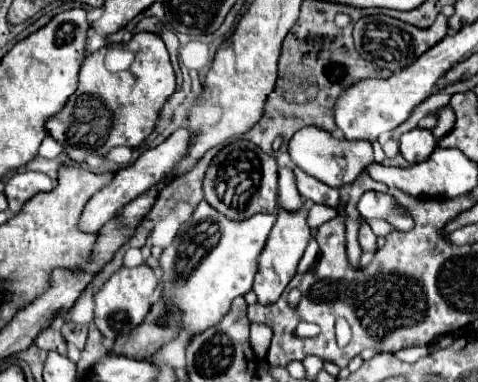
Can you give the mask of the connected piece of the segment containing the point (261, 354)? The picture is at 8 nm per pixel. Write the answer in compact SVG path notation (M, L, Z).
M251 324L249 337L250 346L252 346L252 350L256 352L256 356L258 356L260 360L266 358L270 340L272 340L272 328L270 328L270 326L266 326L266 324Z

